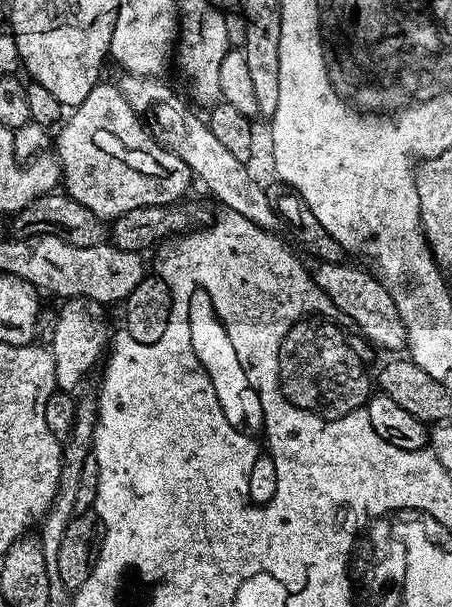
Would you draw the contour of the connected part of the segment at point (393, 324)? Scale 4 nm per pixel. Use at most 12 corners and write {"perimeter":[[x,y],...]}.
{"perimeter":[[319,262],[317,287],[372,344],[405,348],[390,291],[369,270]]}

